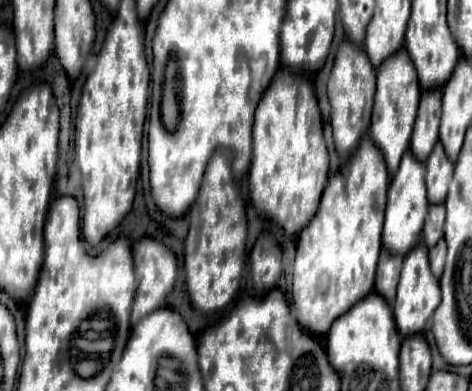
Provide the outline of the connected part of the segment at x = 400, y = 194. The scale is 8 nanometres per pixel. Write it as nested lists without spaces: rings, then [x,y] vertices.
[[[411,150],[403,154],[403,160],[391,178],[389,190],[387,190],[387,208],[385,208],[385,226],[383,226],[383,246],[389,252],[405,256],[419,240],[423,230],[423,220],[429,208],[427,196],[425,196],[425,164],[413,156]]]

